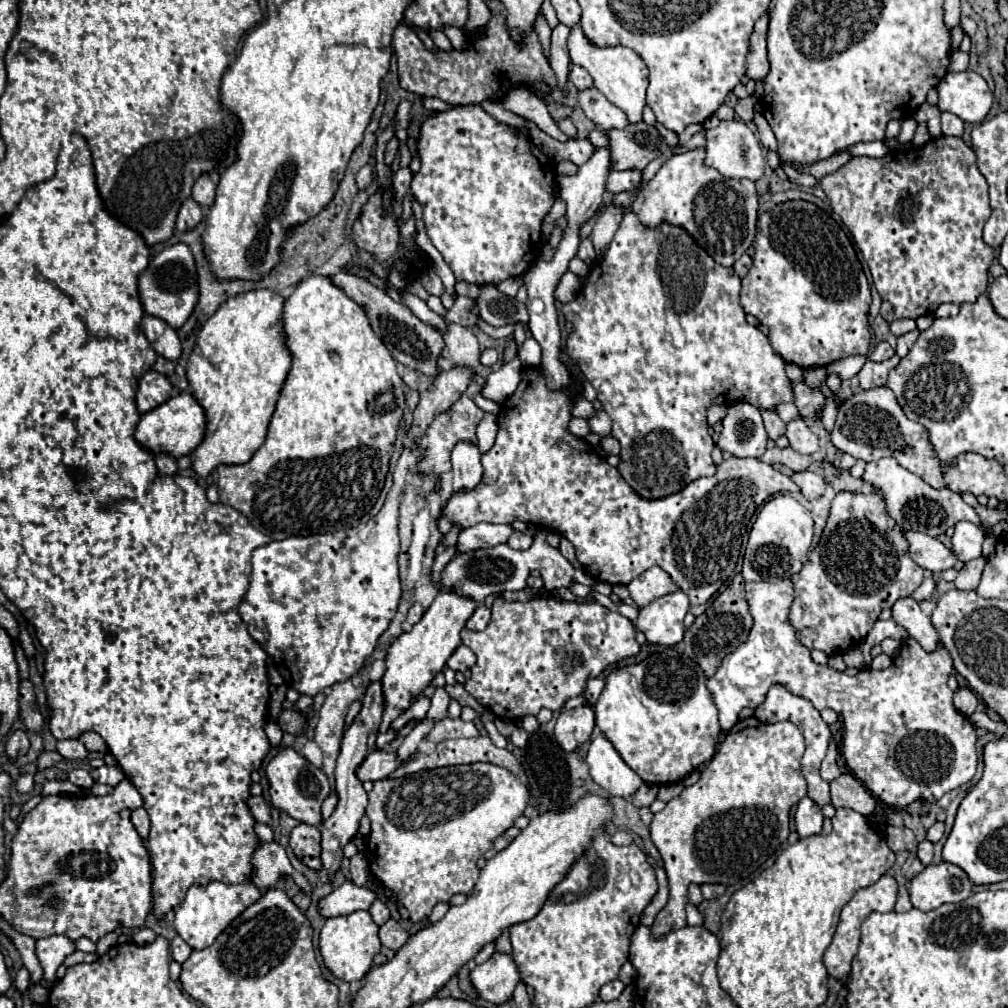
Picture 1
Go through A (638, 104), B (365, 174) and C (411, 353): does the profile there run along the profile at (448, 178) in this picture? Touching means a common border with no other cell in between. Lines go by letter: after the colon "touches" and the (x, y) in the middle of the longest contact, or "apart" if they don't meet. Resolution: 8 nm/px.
A: apart
B: apart
C: apart

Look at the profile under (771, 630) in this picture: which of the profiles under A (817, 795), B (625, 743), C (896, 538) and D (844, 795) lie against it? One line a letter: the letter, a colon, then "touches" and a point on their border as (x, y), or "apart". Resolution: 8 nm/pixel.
A: touches (791, 693)
B: touches (714, 704)
C: touches (789, 620)
D: touches (864, 786)

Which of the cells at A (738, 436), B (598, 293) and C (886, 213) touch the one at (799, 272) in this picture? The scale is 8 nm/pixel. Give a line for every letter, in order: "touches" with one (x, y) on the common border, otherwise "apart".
A: apart
B: touches (775, 351)
C: touches (843, 227)

